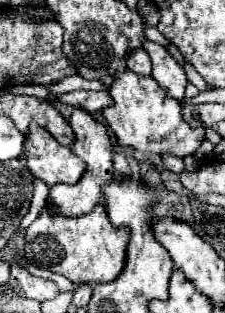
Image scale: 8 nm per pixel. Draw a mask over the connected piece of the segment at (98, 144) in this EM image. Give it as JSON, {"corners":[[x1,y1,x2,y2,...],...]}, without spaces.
{"corners":[[73,106,71,108,71,116,69,116,69,126,75,132,75,144,71,146,71,150,85,160,87,164,87,172,83,174,83,178,75,185,57,184,49,190,47,196,47,208,53,214,65,216,65,218,77,218,83,214,89,214,101,200,103,200,103,190,109,186,109,182,113,180,113,152,111,152,111,142,109,142,109,132,107,128,97,122,91,114,87,114,87,110]]}

